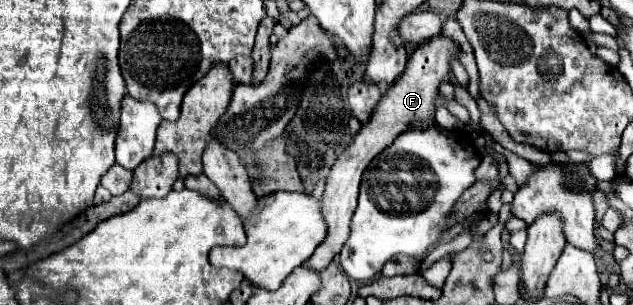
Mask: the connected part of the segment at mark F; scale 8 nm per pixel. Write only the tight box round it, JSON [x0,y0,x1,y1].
[306,36,458,272]

